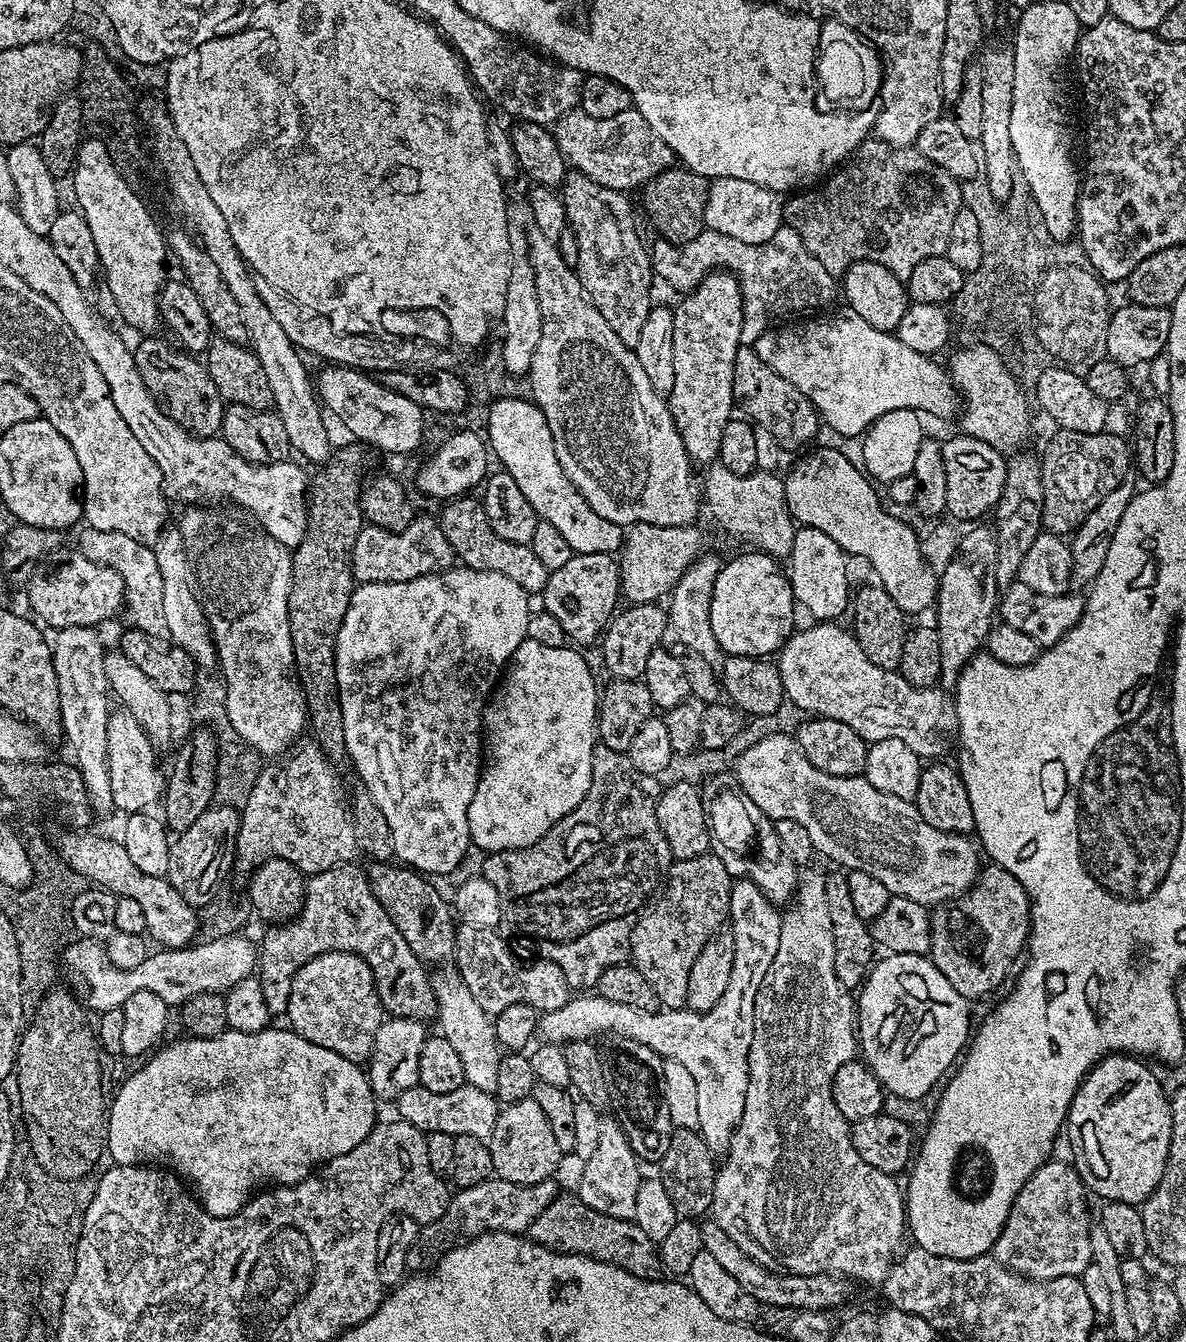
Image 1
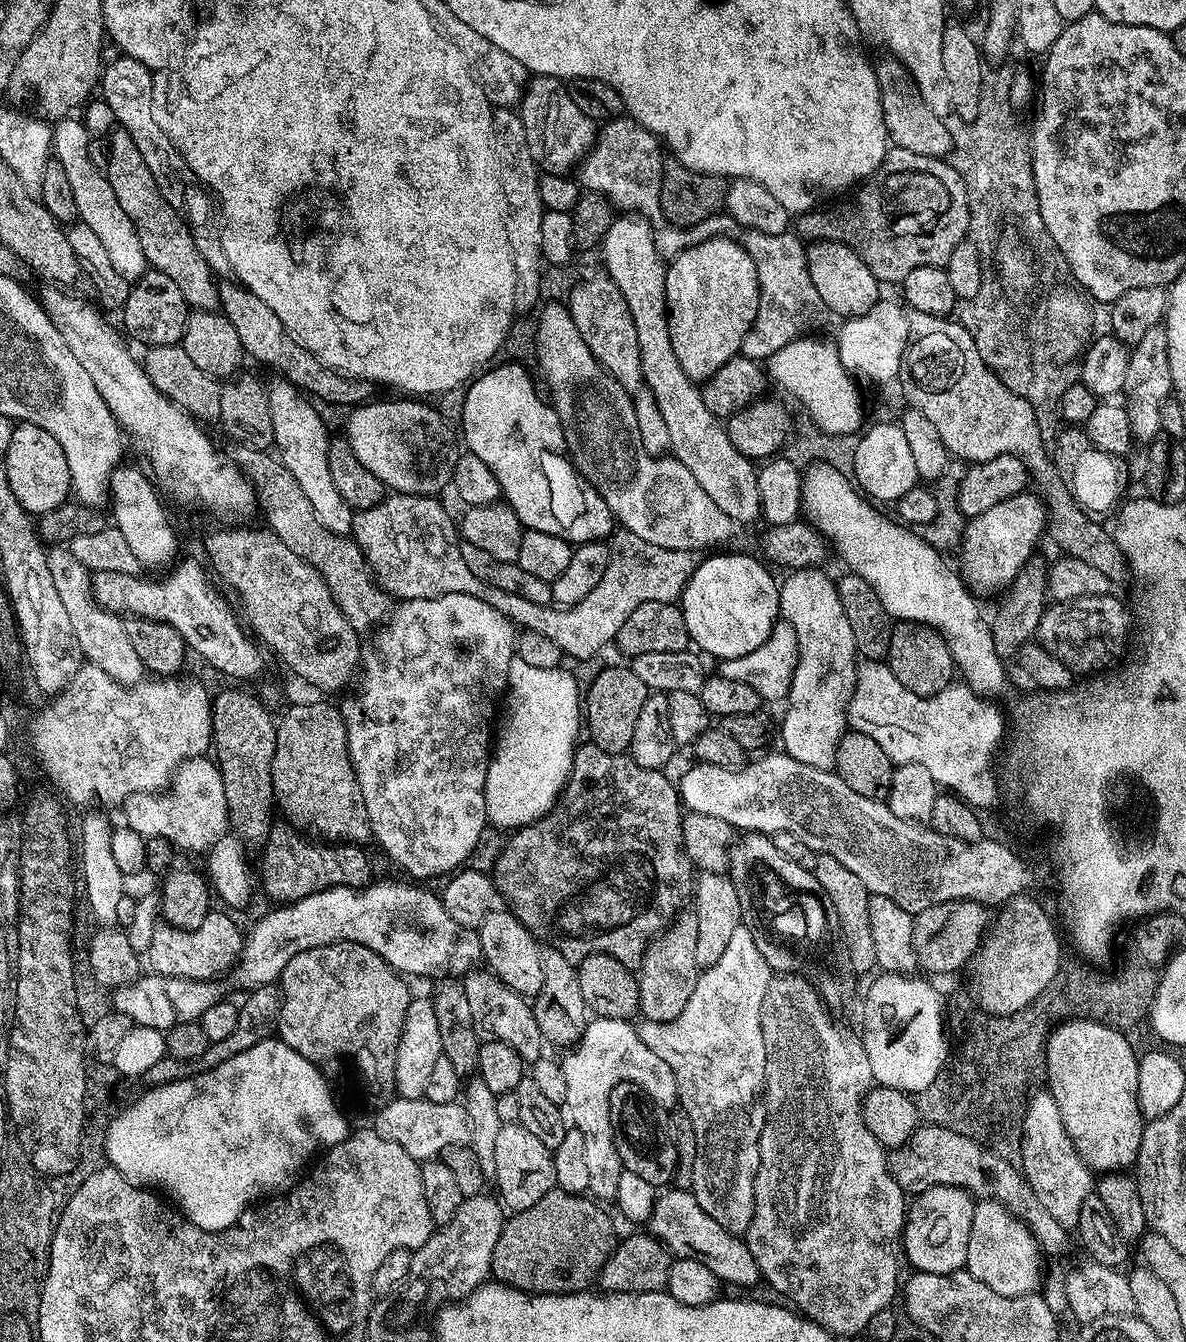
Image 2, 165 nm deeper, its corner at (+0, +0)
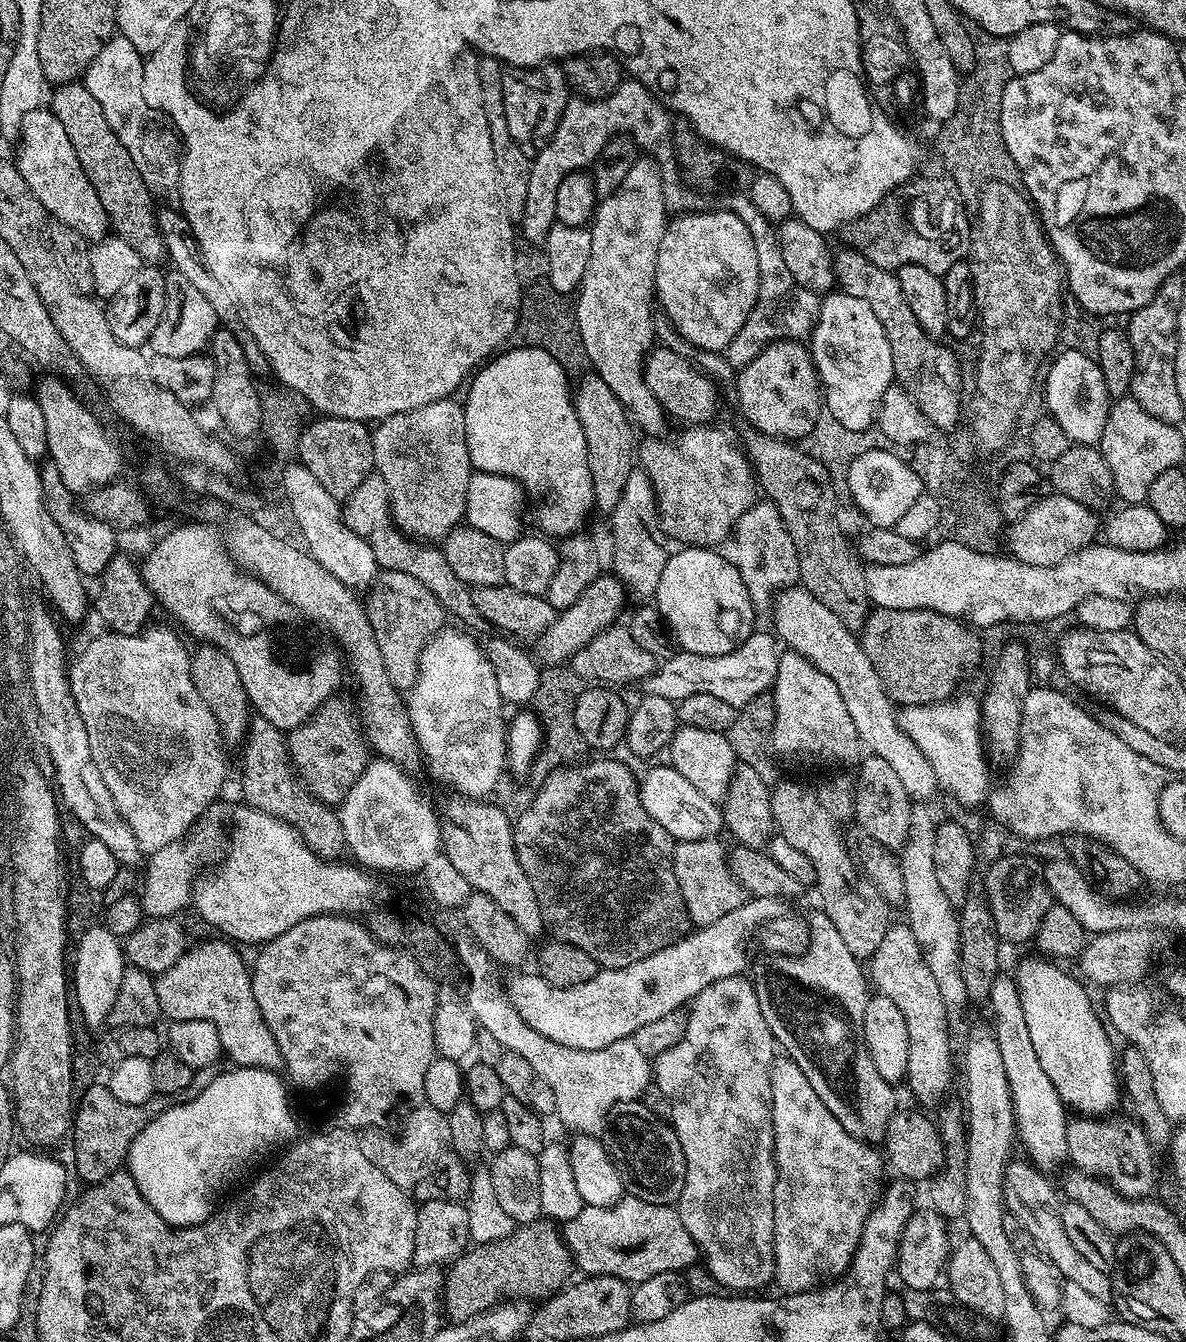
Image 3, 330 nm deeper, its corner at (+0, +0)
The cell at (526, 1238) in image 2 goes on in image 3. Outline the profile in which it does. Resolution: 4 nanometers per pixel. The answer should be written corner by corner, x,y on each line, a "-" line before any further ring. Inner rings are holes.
537,1218
531,1224
513,1227
505,1240
496,1240
493,1244
477,1244
469,1247
459,1260
451,1265
444,1279
444,1307
447,1319
453,1324
465,1324
487,1308
494,1308
505,1302
543,1302
556,1295
569,1283
568,1275
574,1272
571,1253
561,1236
561,1229
555,1223

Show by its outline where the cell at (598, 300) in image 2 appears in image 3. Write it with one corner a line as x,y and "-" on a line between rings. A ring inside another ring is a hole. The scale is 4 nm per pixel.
595,374
585,375
584,378
580,384
580,392
578,388
575,393
574,403
578,422
582,422
582,430
586,434
588,465
594,486
592,503
599,511
601,508
604,514
611,514
624,497
626,478
630,478
634,471
634,453
638,444
635,439
632,441
634,425
628,412
622,406
622,402
618,402
610,386
606,386
606,382
602,382
602,378

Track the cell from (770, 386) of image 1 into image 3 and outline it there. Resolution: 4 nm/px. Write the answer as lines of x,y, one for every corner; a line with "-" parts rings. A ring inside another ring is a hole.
663,346
653,347
644,361
644,377
646,386
658,398
665,413
676,420
685,420
688,426
704,426
716,416
720,408
720,392
717,381
713,380
708,373
701,371
689,357
678,354
674,350

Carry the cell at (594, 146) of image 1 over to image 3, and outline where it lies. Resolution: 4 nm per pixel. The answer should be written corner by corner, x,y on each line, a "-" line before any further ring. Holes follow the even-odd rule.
549,62
541,64
538,68
513,68
511,66
504,68
502,102
506,110
506,126
510,126
510,138
514,138
514,142
518,142
518,146
524,152
535,153
551,140
566,110
569,99
568,79
564,77
564,69
559,63

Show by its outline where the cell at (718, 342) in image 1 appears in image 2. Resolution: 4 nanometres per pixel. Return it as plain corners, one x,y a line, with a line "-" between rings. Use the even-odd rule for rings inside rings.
725,236
698,242
682,250
677,256
671,257
666,268
666,306
670,342
674,346
674,358
678,358
678,366
682,366
684,373
693,382
708,380
731,356
739,353
742,338
756,317
759,297
760,287
750,254
746,254
746,250
738,246
738,242
728,240

